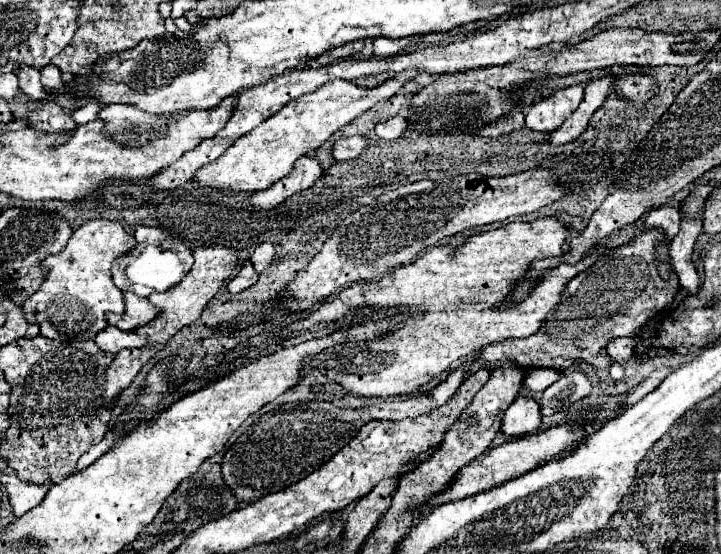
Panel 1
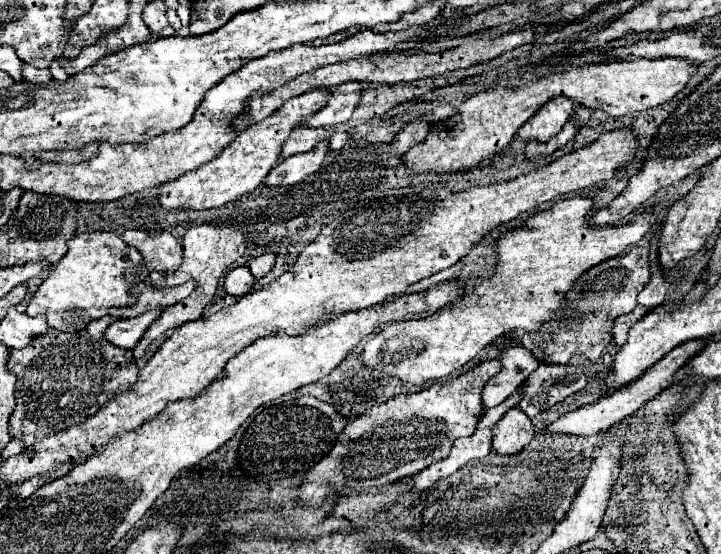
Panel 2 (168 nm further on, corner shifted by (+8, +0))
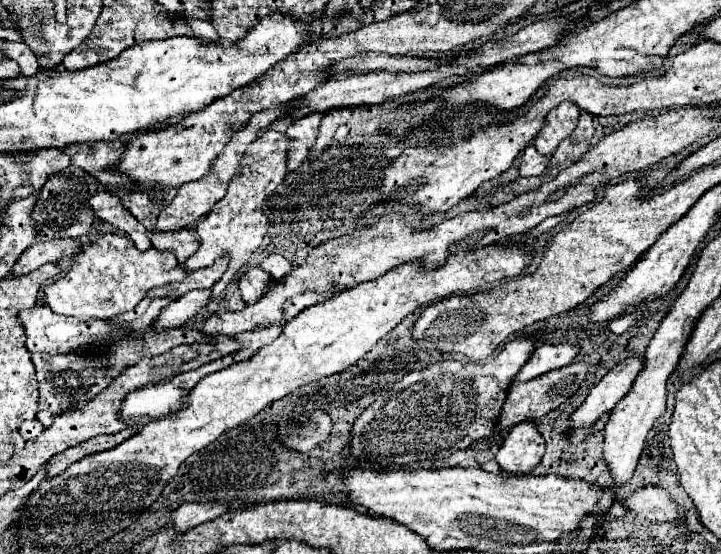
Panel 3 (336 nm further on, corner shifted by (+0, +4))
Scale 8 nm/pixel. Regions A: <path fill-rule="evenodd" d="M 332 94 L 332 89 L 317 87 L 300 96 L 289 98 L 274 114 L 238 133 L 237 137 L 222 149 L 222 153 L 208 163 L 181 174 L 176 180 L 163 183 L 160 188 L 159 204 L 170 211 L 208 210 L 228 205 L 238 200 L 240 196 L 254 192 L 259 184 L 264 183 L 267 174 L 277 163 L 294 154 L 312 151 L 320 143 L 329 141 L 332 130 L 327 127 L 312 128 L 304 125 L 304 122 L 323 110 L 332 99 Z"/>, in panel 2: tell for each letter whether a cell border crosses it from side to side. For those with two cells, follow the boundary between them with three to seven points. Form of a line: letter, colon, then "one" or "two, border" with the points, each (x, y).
A: two, border (303, 125), (297, 126), (284, 141), (280, 148), (280, 160)

